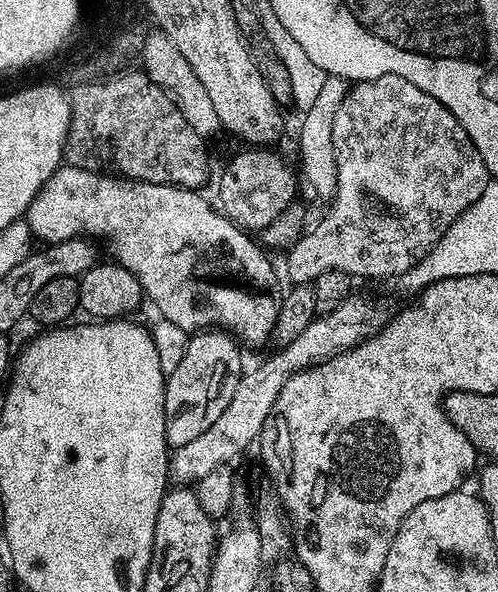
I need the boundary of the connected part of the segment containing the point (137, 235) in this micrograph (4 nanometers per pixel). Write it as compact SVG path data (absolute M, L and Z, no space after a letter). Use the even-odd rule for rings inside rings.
M59 166L48 178L48 182L36 194L30 204L24 220L30 225L33 235L47 245L59 244L62 240L93 238L103 240L111 252L113 263L124 266L132 274L140 277L144 285L144 296L158 307L158 316L168 322L176 322L180 330L187 334L199 331L198 323L210 326L214 316L210 310L194 312L194 292L190 292L190 244L194 240L202 240L202 244L230 244L230 252L242 252L242 248L234 248L234 244L246 244L250 248L255 237L227 220L221 211L210 212L210 204L193 188L178 188L175 184L149 184L143 180L127 180L117 174L89 172L83 168ZM138 256L146 256L142 264L147 268L145 273Z

